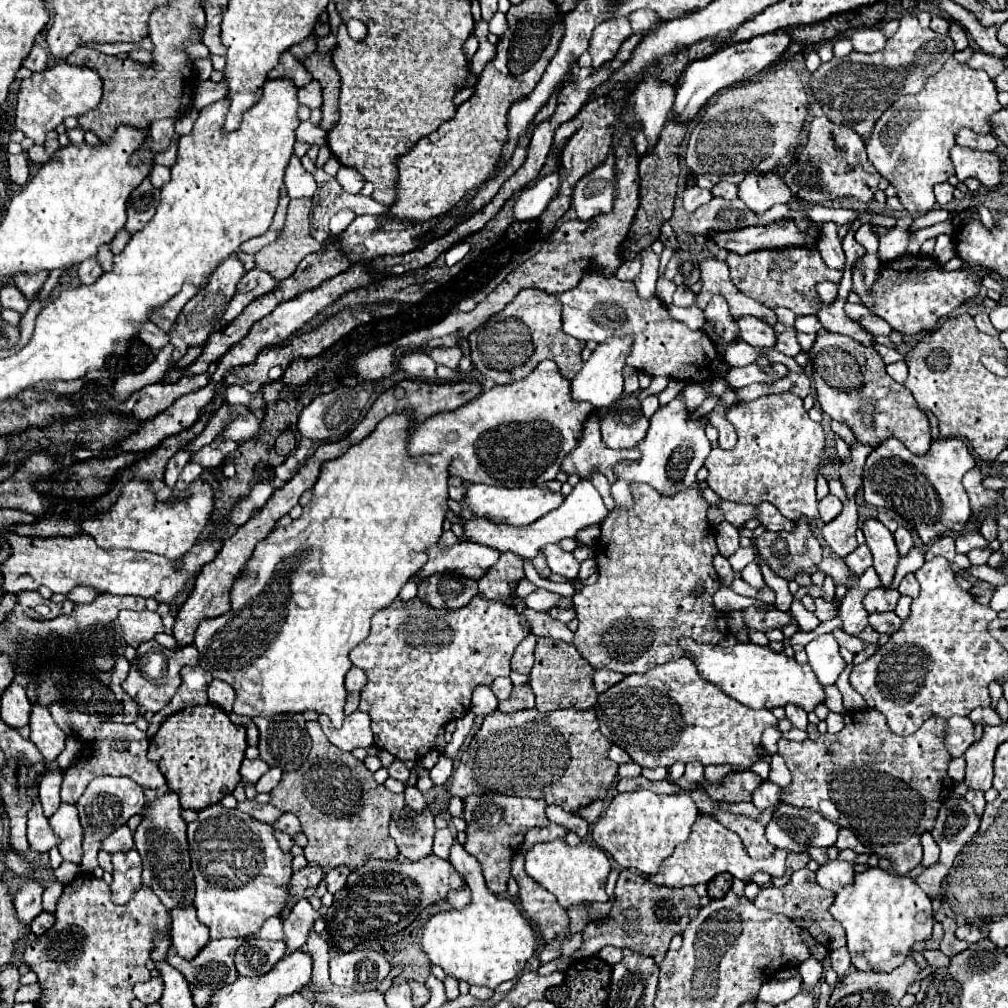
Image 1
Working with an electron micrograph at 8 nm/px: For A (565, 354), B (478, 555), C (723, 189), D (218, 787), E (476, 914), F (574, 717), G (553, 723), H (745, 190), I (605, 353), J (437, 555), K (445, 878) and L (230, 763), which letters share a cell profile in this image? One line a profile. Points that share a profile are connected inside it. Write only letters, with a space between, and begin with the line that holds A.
A
B J
C
D L
E
F G
H
I
K

